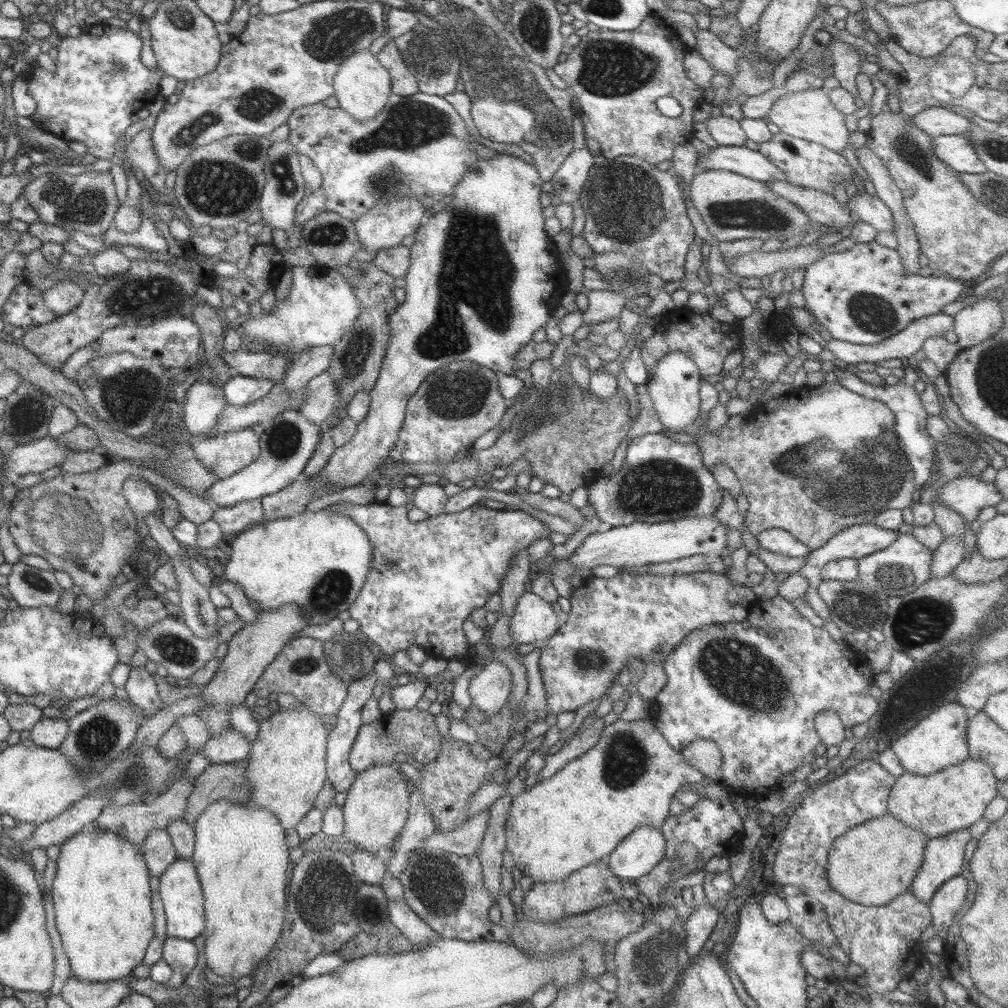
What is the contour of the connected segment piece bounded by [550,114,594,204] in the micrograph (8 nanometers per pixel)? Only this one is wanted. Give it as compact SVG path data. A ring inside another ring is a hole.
M573 114L571 151L550 178L553 194L559 197L559 203L571 204L578 200L581 186L594 163L594 157L589 154L583 138L581 118Z

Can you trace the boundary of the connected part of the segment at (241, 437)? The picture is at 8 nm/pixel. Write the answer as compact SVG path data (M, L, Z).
M250 428L229 430L191 444L195 458L217 479L227 478L247 466L260 451L258 437Z

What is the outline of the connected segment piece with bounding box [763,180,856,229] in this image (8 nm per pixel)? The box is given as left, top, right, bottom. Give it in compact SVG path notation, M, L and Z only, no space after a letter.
M773 180L763 182L773 195L787 199L791 204L797 205L807 215L811 224L819 222L823 226L852 227L856 220L851 217L849 211L841 207L831 193L823 193L813 189L793 186L787 181Z

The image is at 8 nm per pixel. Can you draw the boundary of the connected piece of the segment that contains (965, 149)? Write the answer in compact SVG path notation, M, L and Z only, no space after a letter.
M965 135L935 136L931 141L935 157L950 170L963 174L986 171Z

